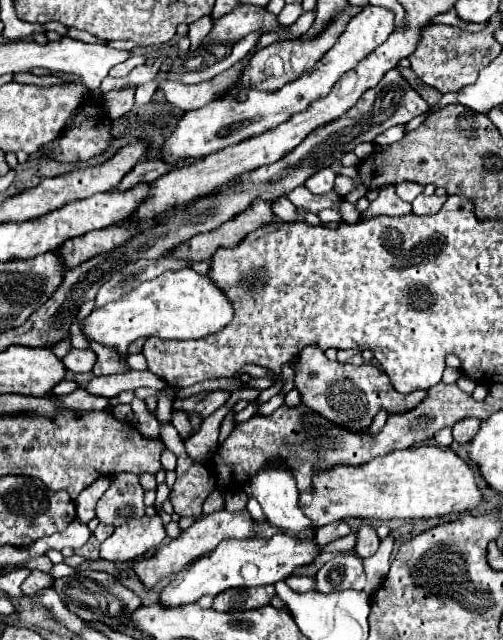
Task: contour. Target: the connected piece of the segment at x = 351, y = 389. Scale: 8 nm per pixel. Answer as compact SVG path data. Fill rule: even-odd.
M307 346L301 352L299 364L295 364L295 386L301 394L303 404L307 404L313 412L355 432L365 432L379 410L387 410L387 414L403 414L403 410L413 410L413 406L419 406L419 402L423 402L427 396L425 390L417 390L407 396L397 394L387 380L387 374L383 382L383 372L377 366L331 362L317 346Z

